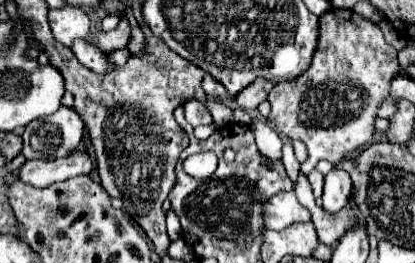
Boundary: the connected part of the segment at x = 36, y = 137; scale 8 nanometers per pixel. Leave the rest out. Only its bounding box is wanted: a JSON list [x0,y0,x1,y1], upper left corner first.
[21,107,85,159]

